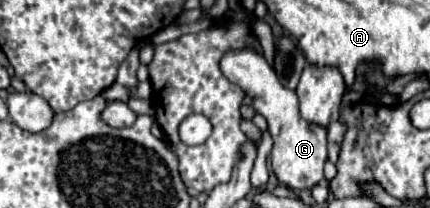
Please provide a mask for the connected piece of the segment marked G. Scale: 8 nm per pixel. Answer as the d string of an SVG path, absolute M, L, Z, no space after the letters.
M231 51L221 59L223 75L241 85L241 89L253 97L253 105L257 113L261 113L273 137L271 151L271 169L279 183L287 185L293 191L303 191L315 187L323 179L323 165L327 161L327 129L319 125L307 123L299 113L299 101L295 91L281 87L275 71L267 65L267 61L253 51Z

